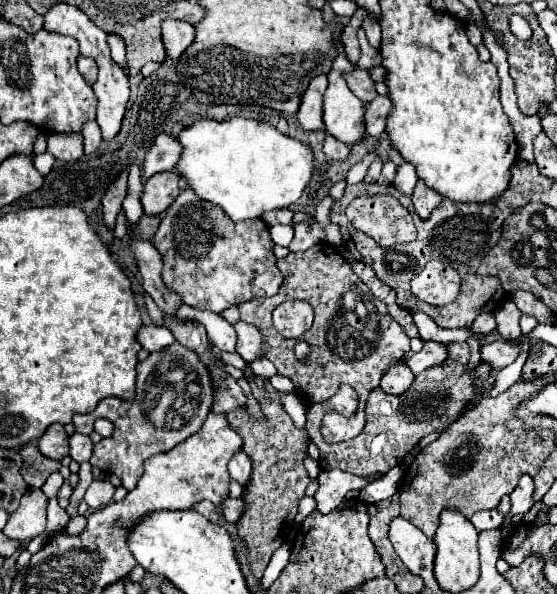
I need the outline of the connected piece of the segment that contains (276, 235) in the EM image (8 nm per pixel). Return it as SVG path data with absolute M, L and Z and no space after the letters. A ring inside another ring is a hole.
M275 225L271 227L271 239L277 243L277 245L283 245L283 247L289 247L291 245L291 239L294 236L293 226L290 225Z

